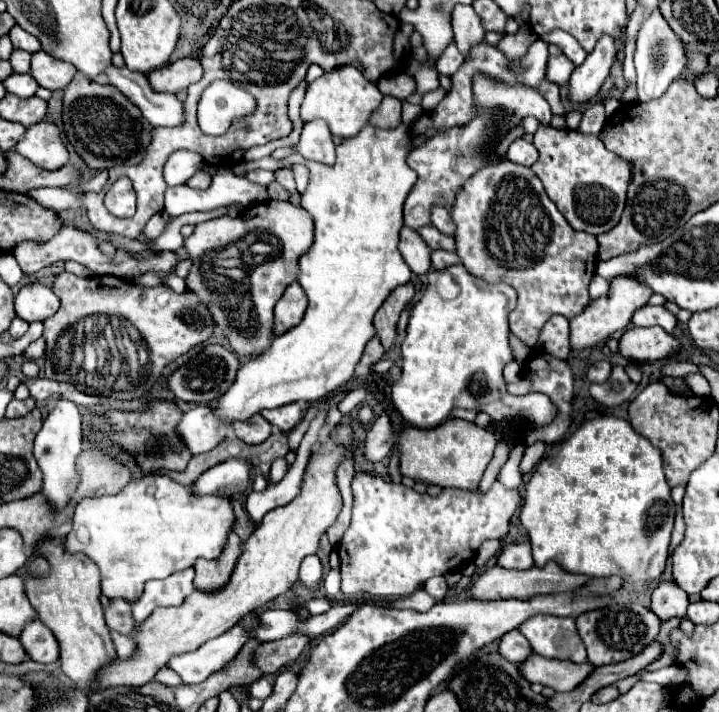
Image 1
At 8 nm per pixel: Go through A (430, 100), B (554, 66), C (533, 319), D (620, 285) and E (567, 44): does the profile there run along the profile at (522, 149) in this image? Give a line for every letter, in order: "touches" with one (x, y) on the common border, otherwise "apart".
A: apart
B: apart
C: touches (517, 162)
D: apart
E: apart

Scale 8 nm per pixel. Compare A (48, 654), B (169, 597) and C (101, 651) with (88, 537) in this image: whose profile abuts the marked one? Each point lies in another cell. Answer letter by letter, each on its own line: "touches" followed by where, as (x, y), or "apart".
A: apart
B: touches (160, 579)
C: touches (88, 558)

